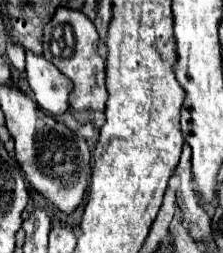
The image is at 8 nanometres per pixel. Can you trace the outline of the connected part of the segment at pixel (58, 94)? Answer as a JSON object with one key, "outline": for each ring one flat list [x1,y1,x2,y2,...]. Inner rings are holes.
{"outline":[[26,51,26,79,34,91,36,103,50,115,68,111,68,93,72,91,70,79,66,79,44,55]]}

